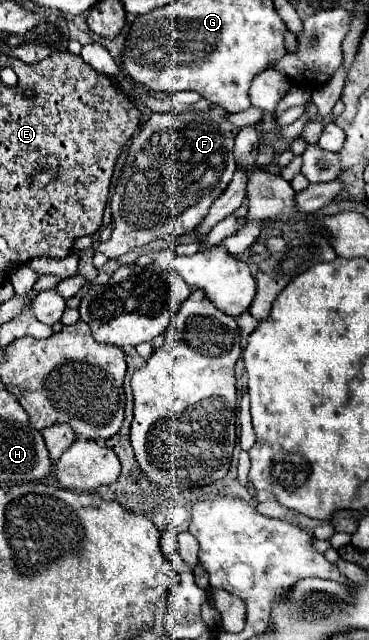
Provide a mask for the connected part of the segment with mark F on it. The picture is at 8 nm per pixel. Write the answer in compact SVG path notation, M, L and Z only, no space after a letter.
M222 106L206 112L172 110L152 114L130 144L122 176L112 196L112 236L96 246L96 252L118 258L134 248L164 236L180 236L194 230L210 204L226 190L236 172L232 156L238 128L226 120Z

